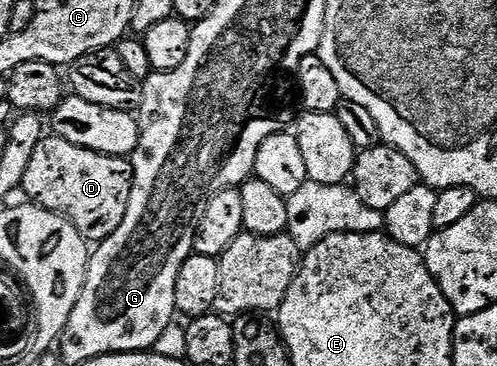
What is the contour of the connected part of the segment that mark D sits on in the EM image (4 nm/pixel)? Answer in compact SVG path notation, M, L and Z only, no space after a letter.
M51 134L33 150L21 188L32 196L30 199L36 205L67 217L86 241L102 242L121 226L134 183L135 171L130 159L91 152Z

